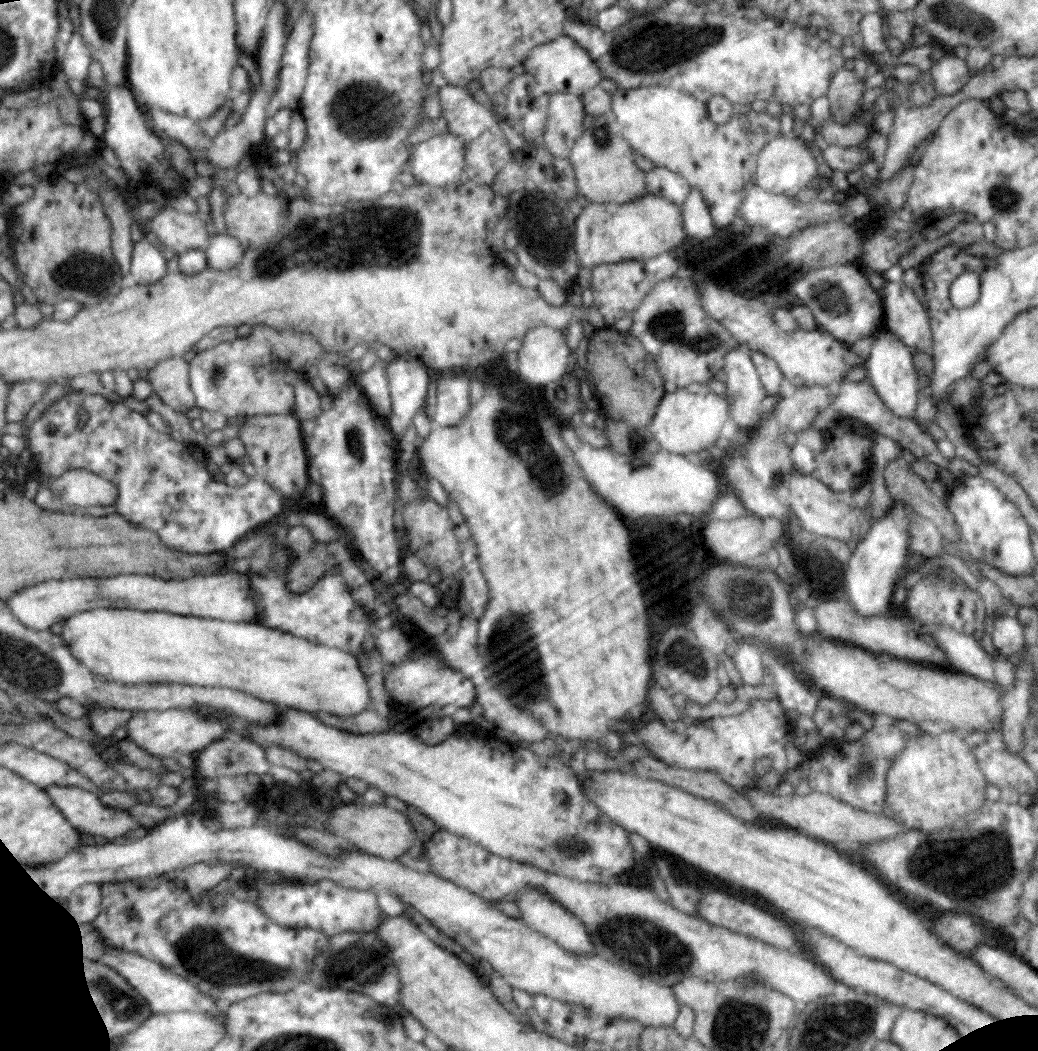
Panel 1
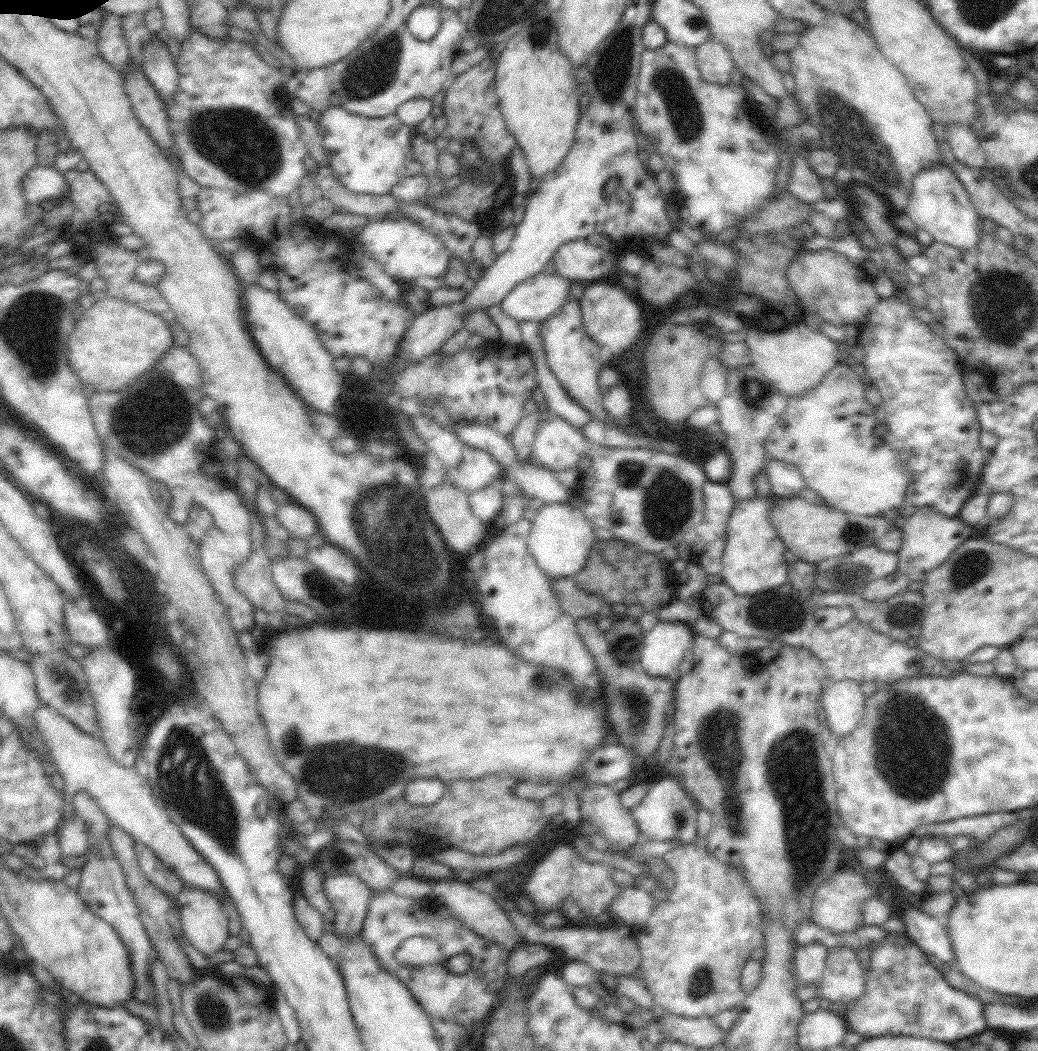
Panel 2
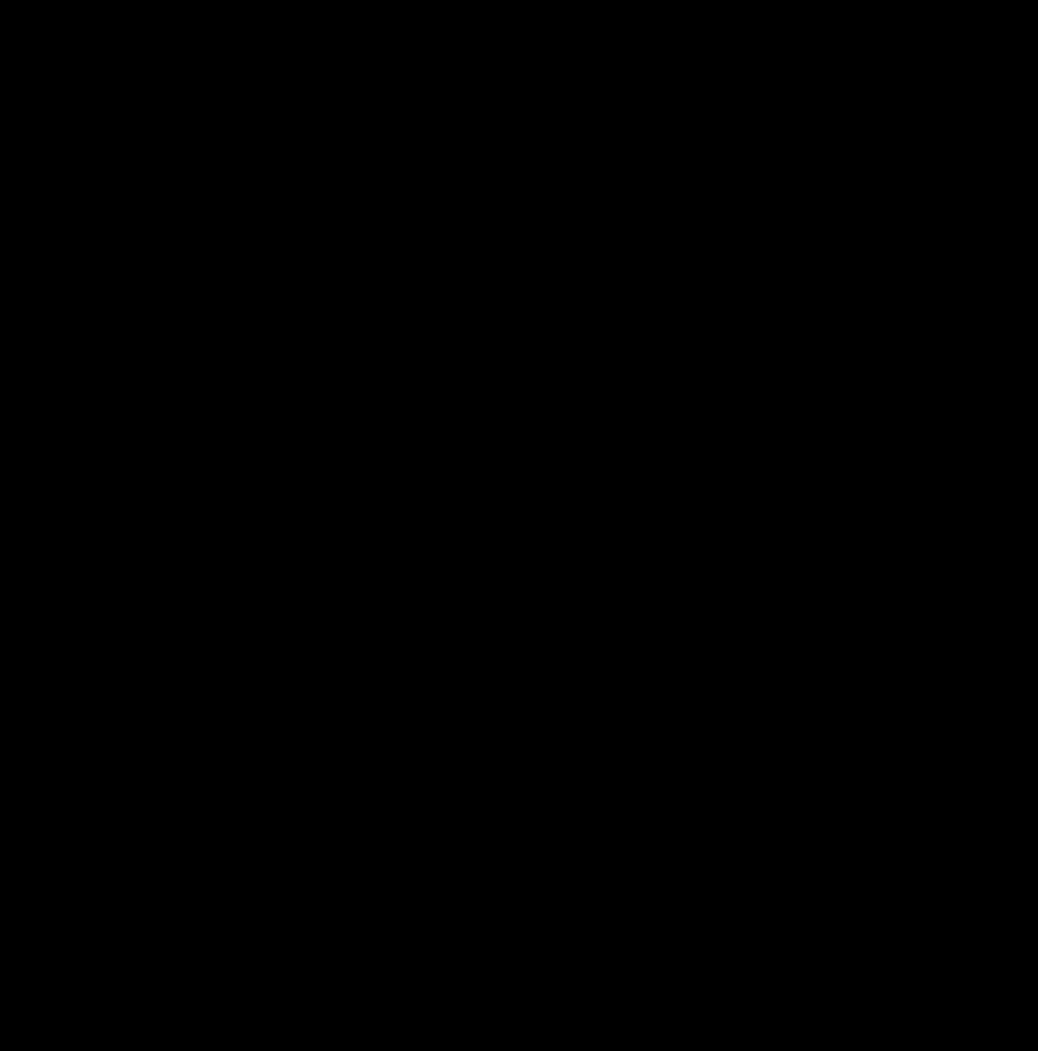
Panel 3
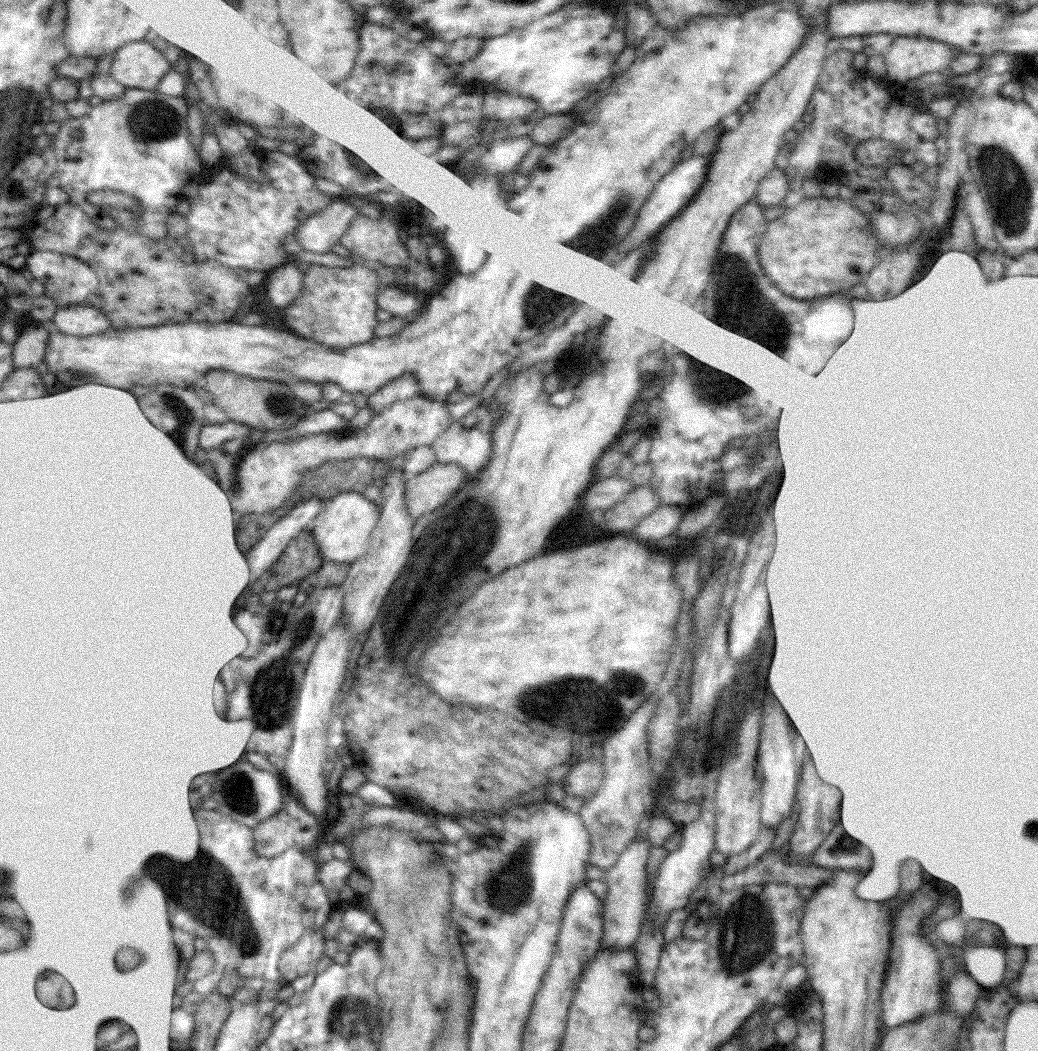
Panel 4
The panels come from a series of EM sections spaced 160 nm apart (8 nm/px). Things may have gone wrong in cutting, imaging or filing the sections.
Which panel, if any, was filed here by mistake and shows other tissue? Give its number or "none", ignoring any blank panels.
none

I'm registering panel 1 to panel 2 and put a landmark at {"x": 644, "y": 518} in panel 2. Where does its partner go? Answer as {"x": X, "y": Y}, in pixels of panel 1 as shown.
{"x": 671, "y": 337}

